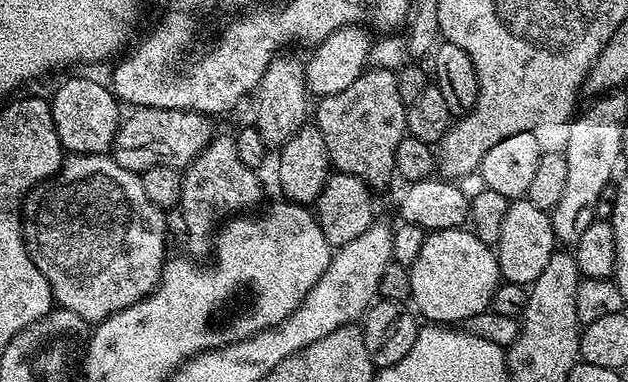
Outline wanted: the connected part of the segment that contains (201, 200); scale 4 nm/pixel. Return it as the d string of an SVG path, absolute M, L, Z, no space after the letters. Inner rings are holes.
M231 134L216 135L205 146L205 150L197 154L195 161L187 165L183 172L181 198L177 208L178 211L183 211L183 228L187 231L187 240L191 243L193 251L203 252L206 248L208 251L216 235L217 225L224 218L260 207L259 199L263 196L263 184L259 181L259 175L256 169L245 166L245 162L237 158L235 137Z

